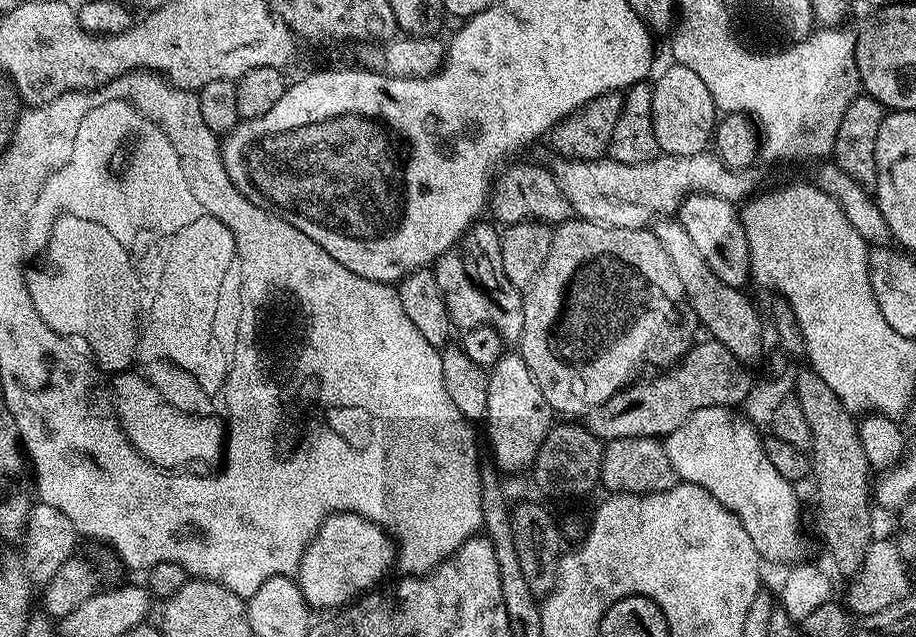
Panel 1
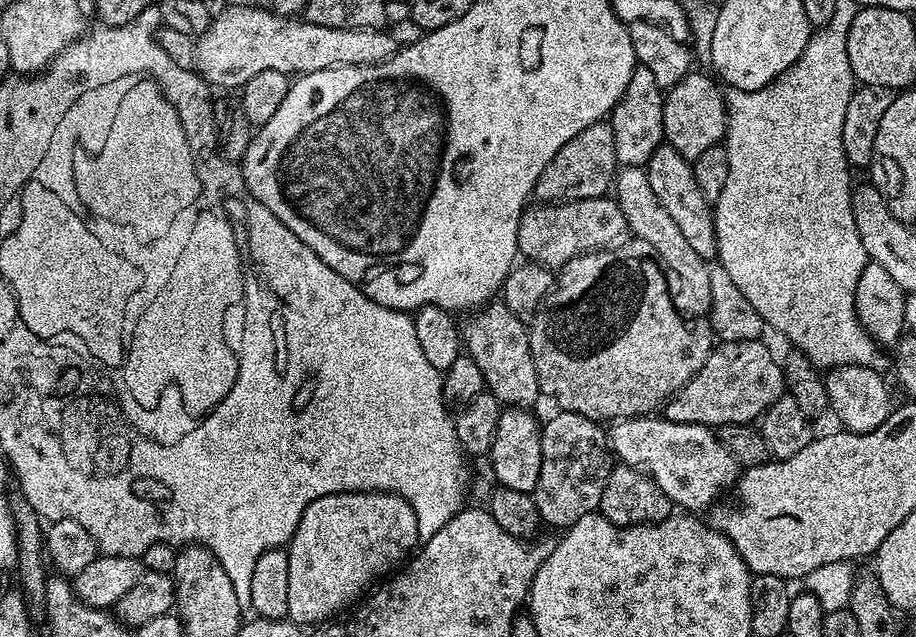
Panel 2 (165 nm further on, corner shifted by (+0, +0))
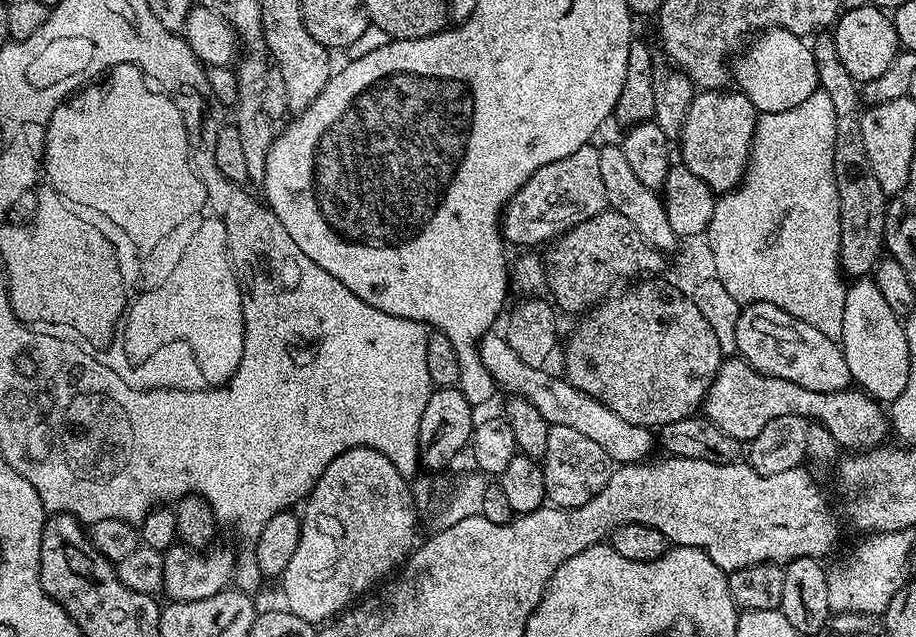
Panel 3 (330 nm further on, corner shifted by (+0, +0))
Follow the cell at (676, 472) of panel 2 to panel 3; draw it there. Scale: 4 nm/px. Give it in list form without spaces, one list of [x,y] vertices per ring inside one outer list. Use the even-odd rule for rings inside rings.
[[[493,330],[482,337],[478,351],[482,366],[486,366],[486,370],[492,375],[492,381],[503,391],[505,388],[508,394],[521,396],[523,400],[530,402],[530,406],[534,406],[534,410],[538,410],[538,414],[546,418],[548,425],[571,426],[581,434],[586,434],[586,438],[598,442],[598,446],[602,446],[602,450],[606,450],[606,454],[617,465],[639,464],[653,455],[651,454],[652,444],[654,448],[653,429],[626,422],[626,418],[618,418],[614,410],[602,406],[602,402],[575,388],[569,380],[564,379],[563,375],[551,376],[547,367],[526,366],[526,362],[522,362],[522,358],[518,358],[514,350],[510,350],[510,346],[499,331]]]

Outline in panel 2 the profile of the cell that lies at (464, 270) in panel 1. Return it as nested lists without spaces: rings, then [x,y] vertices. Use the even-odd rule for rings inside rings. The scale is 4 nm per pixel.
[[[489,302],[473,311],[465,320],[468,321],[462,324],[463,347],[467,355],[478,362],[484,387],[492,393],[493,398],[499,400],[501,405],[517,408],[528,408],[536,399],[541,399],[525,321],[515,316],[503,302]]]

